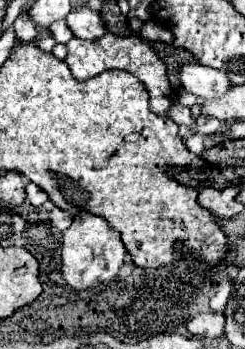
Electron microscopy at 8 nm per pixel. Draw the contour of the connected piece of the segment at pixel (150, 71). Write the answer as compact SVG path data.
M106 33L104 37L96 39L96 41L84 41L84 39L70 39L66 43L68 47L68 57L66 57L66 65L70 67L72 75L76 79L90 79L106 69L124 69L132 75L136 75L144 85L146 91L150 95L150 109L158 115L166 115L170 111L170 107L176 101L176 93L168 83L166 77L166 65L160 61L160 57L154 53L154 49L144 43L140 37L116 37L112 33Z

